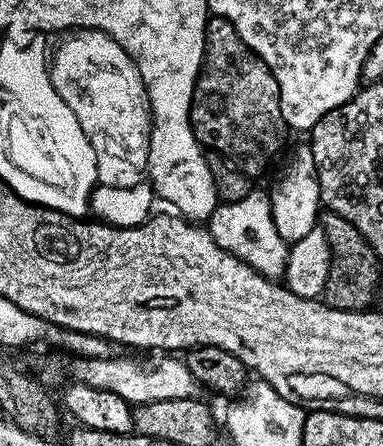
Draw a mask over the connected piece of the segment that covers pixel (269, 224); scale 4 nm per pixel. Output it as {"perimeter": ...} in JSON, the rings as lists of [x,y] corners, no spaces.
{"perimeter":[[[255,187],[249,195],[245,195],[245,199],[237,199],[237,203],[225,201],[216,204],[209,218],[209,228],[213,239],[222,249],[256,269],[262,277],[282,278],[287,269],[289,242],[277,235],[270,192],[262,193],[259,187]]]}

